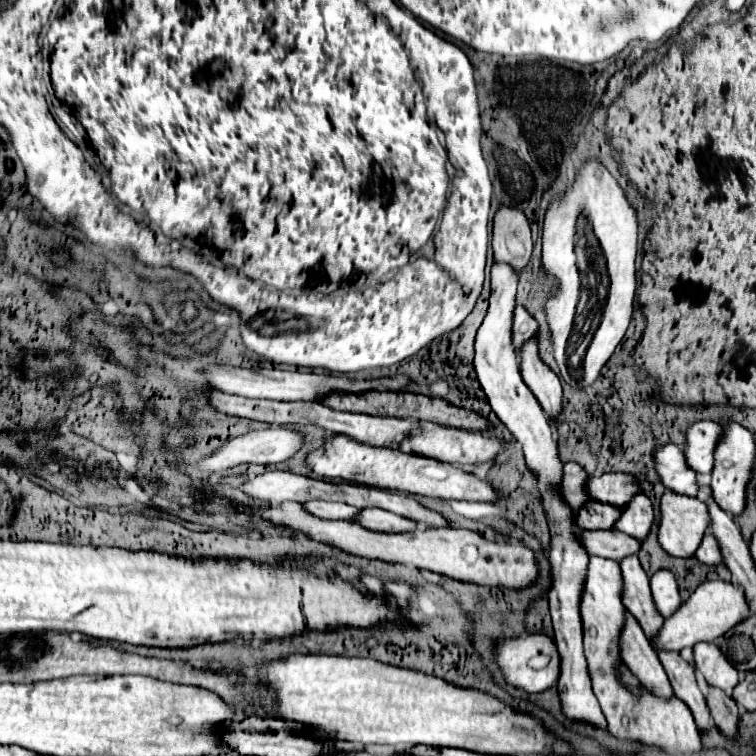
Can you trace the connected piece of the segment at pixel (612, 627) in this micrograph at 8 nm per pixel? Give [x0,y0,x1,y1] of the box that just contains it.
[579,555,703,755]

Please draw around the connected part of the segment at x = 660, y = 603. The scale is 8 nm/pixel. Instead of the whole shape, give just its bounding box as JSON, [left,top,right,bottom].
[651,569,681,617]

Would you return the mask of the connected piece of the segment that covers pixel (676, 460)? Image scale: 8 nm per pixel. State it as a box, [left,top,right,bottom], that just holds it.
[651,443,697,497]

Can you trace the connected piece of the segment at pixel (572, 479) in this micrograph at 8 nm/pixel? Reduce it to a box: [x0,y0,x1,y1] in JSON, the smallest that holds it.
[559,463,589,511]

